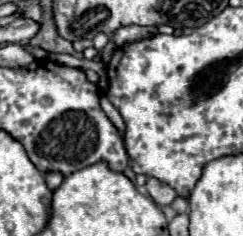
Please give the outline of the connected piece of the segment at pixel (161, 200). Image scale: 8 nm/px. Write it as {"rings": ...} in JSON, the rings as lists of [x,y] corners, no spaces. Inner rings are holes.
{"rings":[[[148,178],[146,188],[148,188],[150,198],[152,198],[158,206],[168,206],[168,204],[172,204],[174,198],[178,196],[178,194],[174,192],[174,188],[170,188],[168,184],[164,184],[164,182],[156,180],[156,178]]]}

